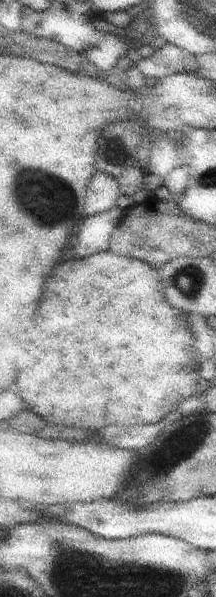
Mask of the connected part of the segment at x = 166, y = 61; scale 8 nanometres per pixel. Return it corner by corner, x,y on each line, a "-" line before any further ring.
167,42
159,50
145,50
144,59
134,64
150,81
162,80
170,74
197,71
198,60
193,53

